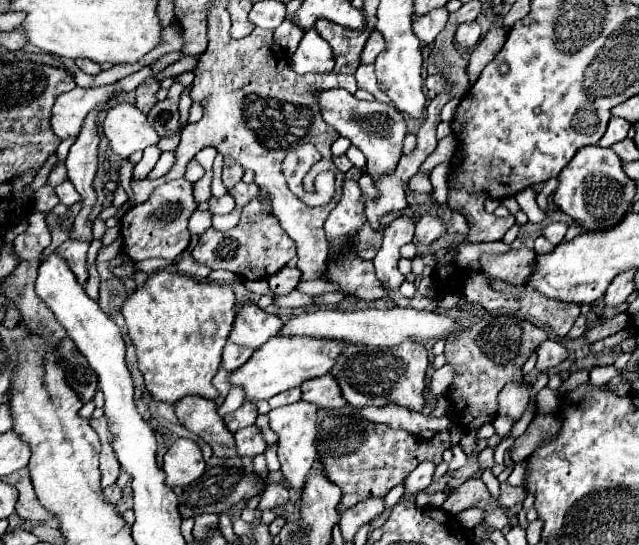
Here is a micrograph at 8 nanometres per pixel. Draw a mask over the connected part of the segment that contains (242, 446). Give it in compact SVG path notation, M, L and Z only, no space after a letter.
M255 424L237 430L235 432L235 444L237 444L239 456L257 456L257 454L263 454L267 448L265 440L261 438L261 432Z

